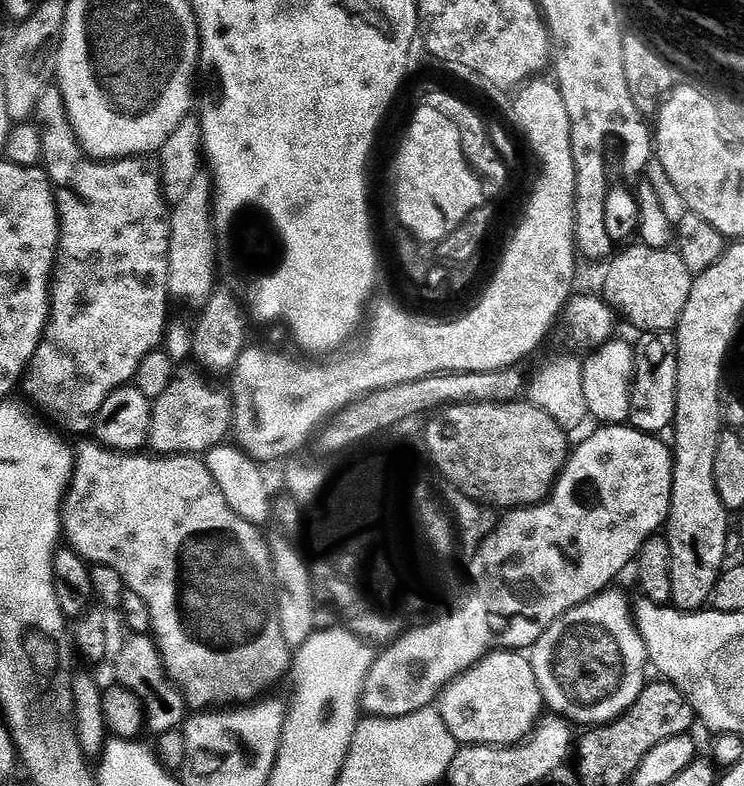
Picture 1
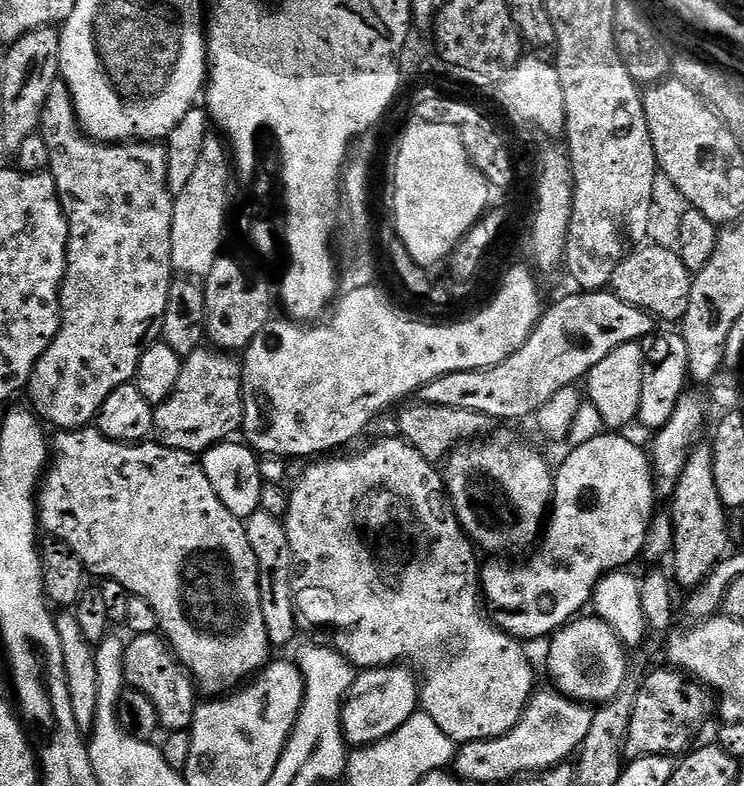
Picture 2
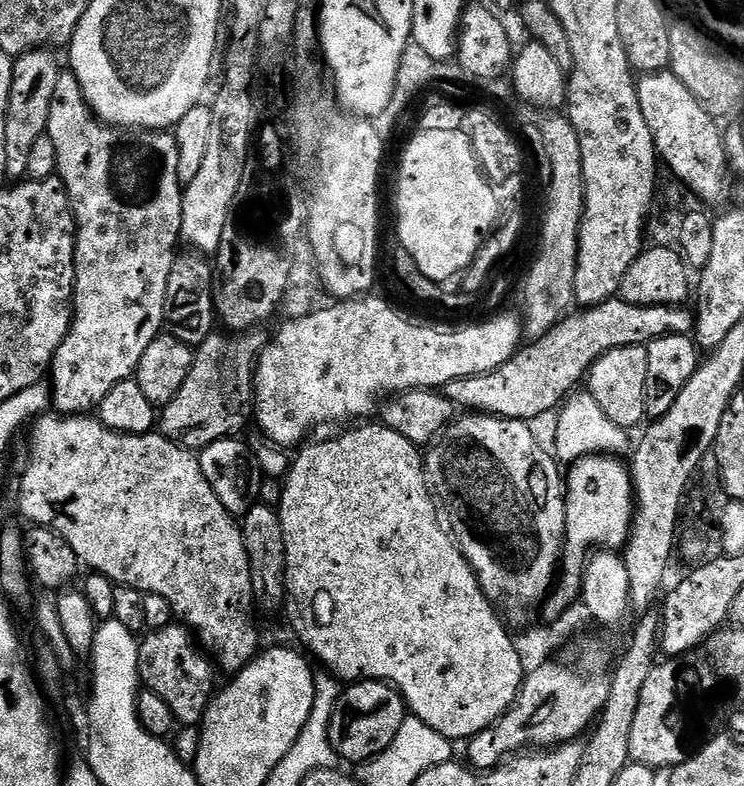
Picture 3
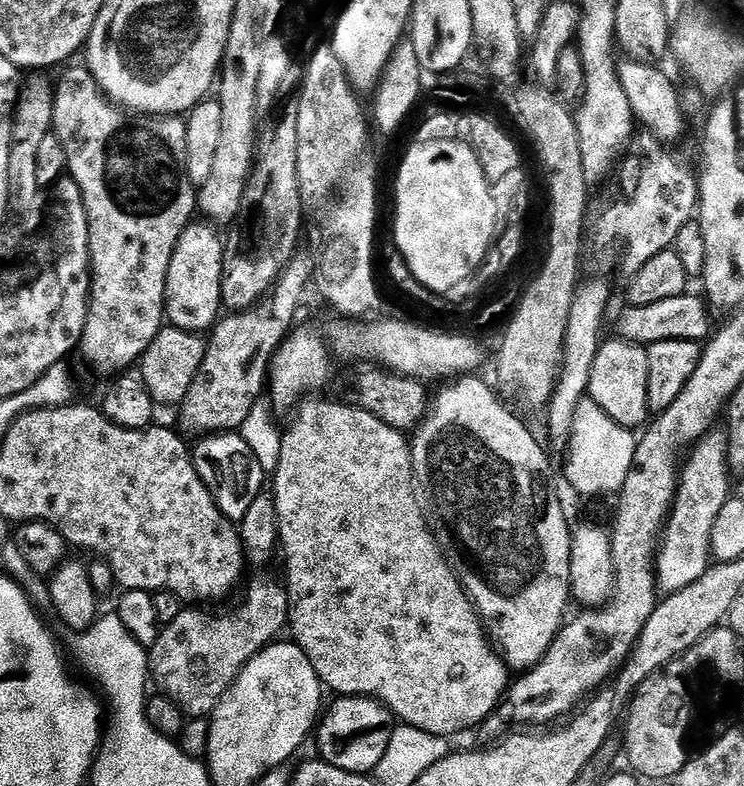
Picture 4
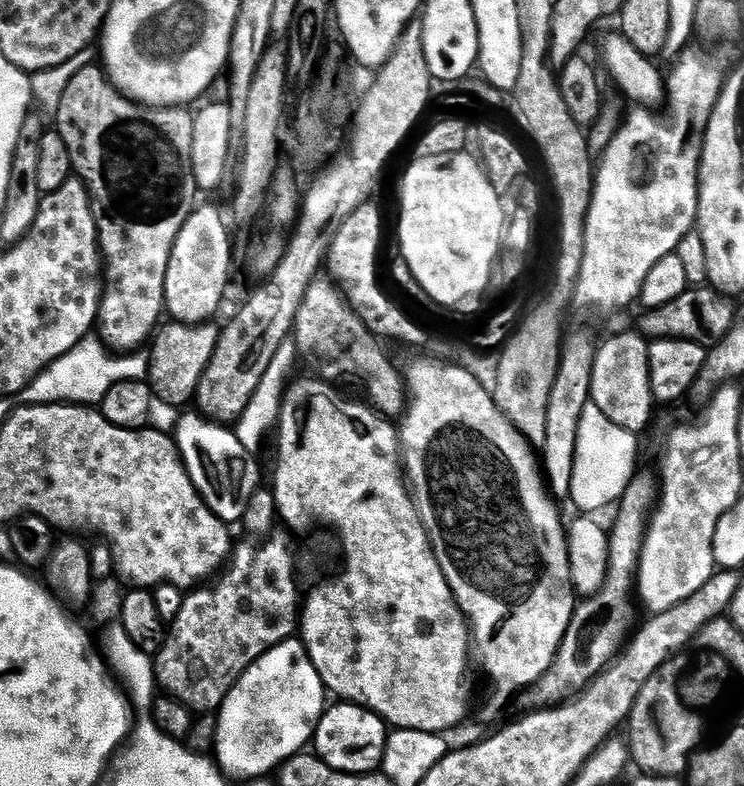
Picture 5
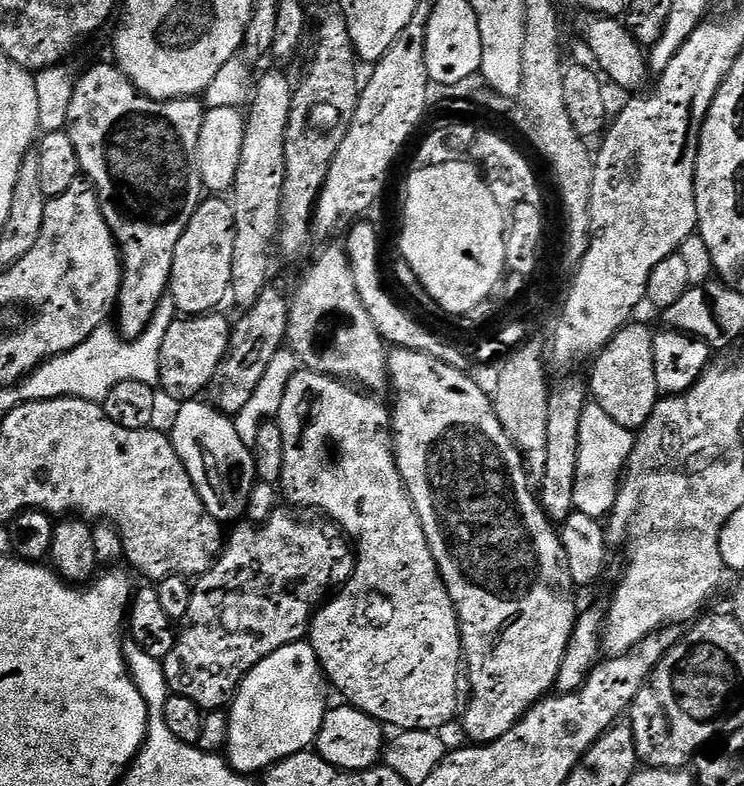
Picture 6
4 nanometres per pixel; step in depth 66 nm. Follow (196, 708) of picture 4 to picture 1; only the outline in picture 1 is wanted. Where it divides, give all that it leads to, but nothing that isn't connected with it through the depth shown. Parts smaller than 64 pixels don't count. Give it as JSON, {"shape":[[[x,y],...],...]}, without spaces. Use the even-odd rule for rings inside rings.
{"shape":[[[132,634],[127,638],[129,640],[114,652],[115,683],[121,684],[126,690],[133,692],[139,700],[146,702],[146,728],[149,733],[153,732],[153,737],[159,738],[165,736],[167,732],[177,731],[189,715],[190,709],[188,703],[184,701],[184,695],[168,677],[168,671],[164,669],[159,646],[151,635]]]}

